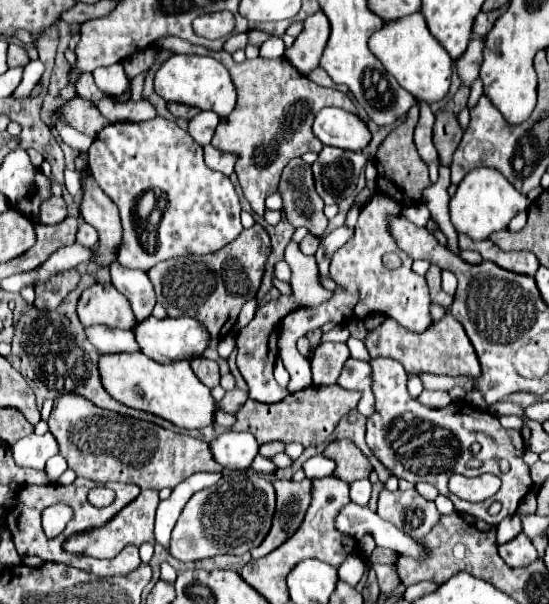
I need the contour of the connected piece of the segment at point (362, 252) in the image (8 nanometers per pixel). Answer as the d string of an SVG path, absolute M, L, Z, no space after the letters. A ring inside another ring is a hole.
M374 195L362 209L356 231L352 239L342 245L330 263L330 275L332 279L340 285L338 291L334 291L334 297L320 305L320 307L302 307L292 313L288 313L281 321L278 334L278 355L284 362L284 366L290 375L288 391L296 393L312 385L312 375L310 375L310 365L308 359L298 353L296 341L306 335L308 331L326 325L328 321L342 323L344 319L360 317L364 319L368 313L382 313L390 319L396 319L400 325L414 333L422 333L430 327L432 315L430 315L430 293L426 287L426 279L416 275L412 271L412 259L398 249L394 237L390 237L390 229L386 225L386 217L392 217L394 213L400 213L402 207L388 197ZM384 253L396 253L402 259L402 265L396 271L388 271L382 265L382 255Z

